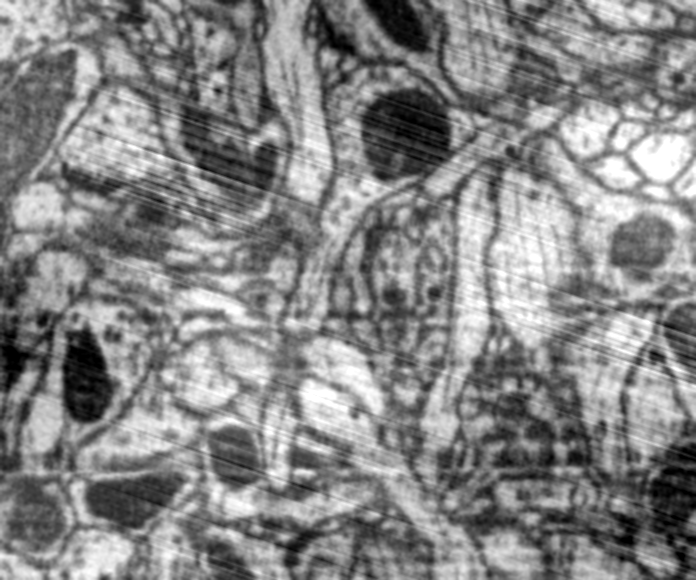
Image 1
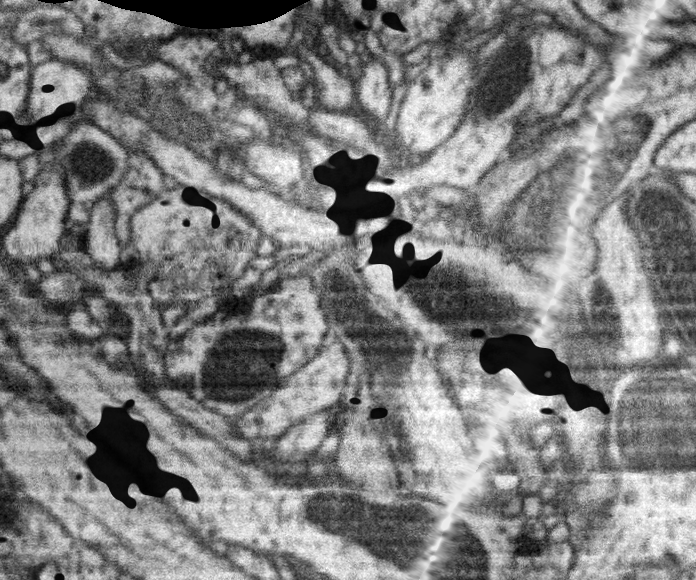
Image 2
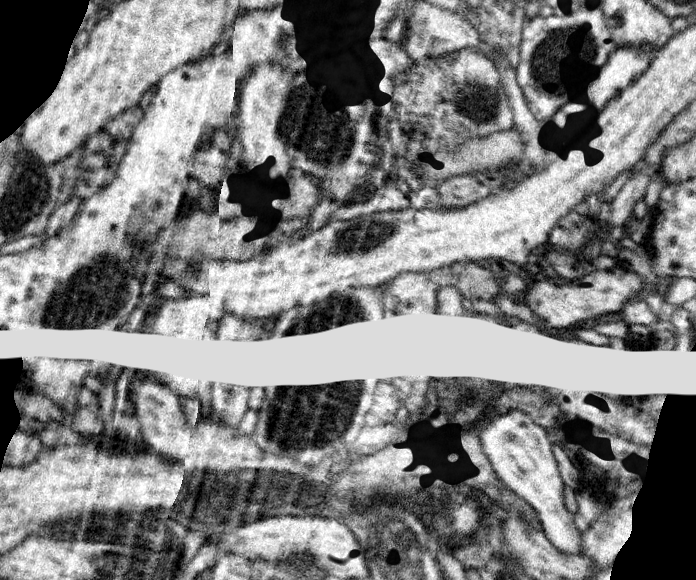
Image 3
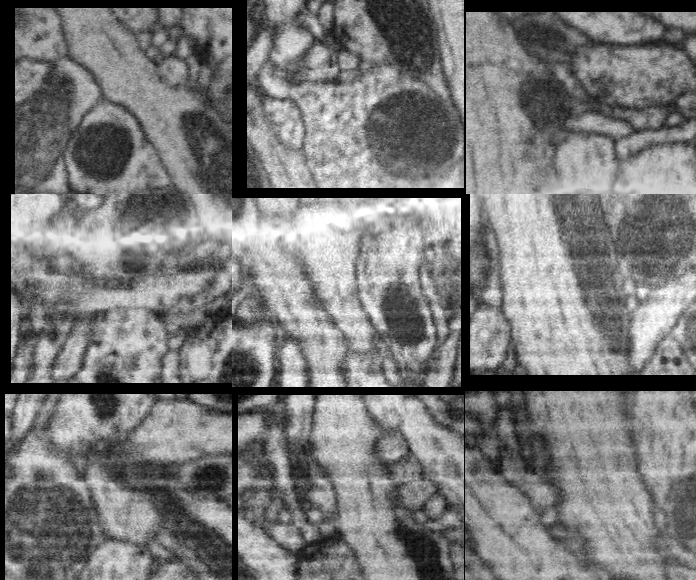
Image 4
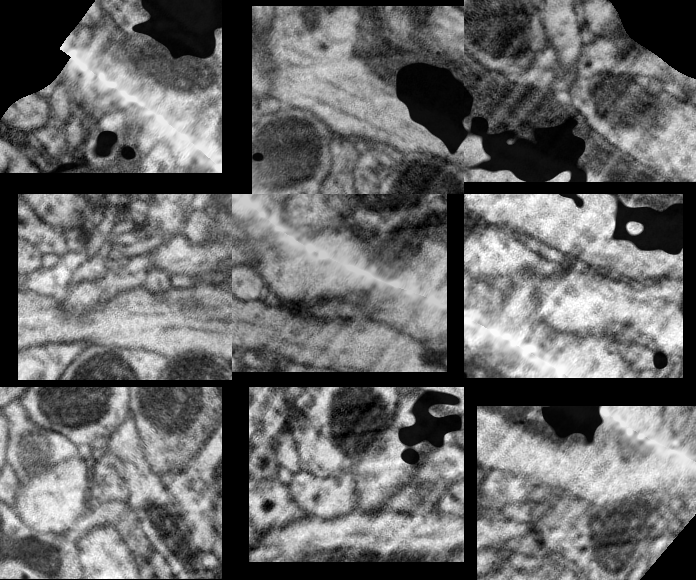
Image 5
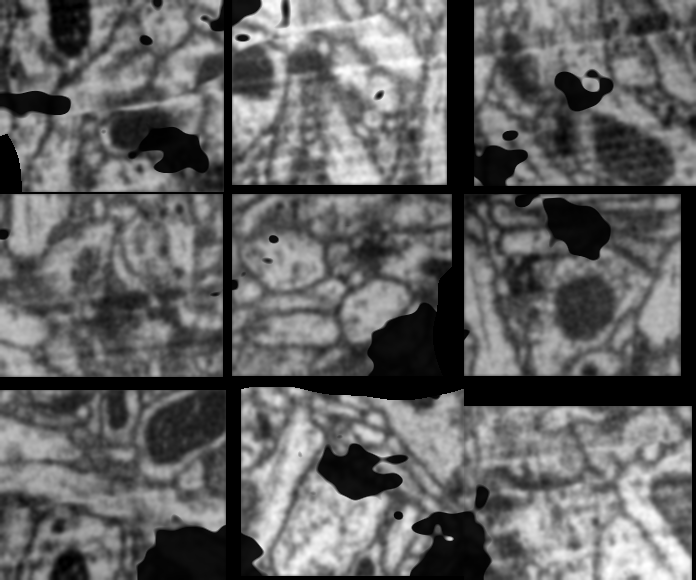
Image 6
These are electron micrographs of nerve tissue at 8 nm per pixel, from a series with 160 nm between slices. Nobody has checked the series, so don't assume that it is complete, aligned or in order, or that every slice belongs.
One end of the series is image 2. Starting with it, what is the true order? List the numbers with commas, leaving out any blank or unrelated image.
2, 3, 5, 4, 1, 6

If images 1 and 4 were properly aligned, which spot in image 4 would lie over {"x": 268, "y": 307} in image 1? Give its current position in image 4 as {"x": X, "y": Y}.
{"x": 274, "y": 310}

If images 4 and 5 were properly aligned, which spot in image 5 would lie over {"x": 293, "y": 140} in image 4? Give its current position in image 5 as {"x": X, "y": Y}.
{"x": 225, "y": 240}

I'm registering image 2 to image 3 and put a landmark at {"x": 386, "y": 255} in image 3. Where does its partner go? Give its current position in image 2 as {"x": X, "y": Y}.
{"x": 350, "y": 260}

